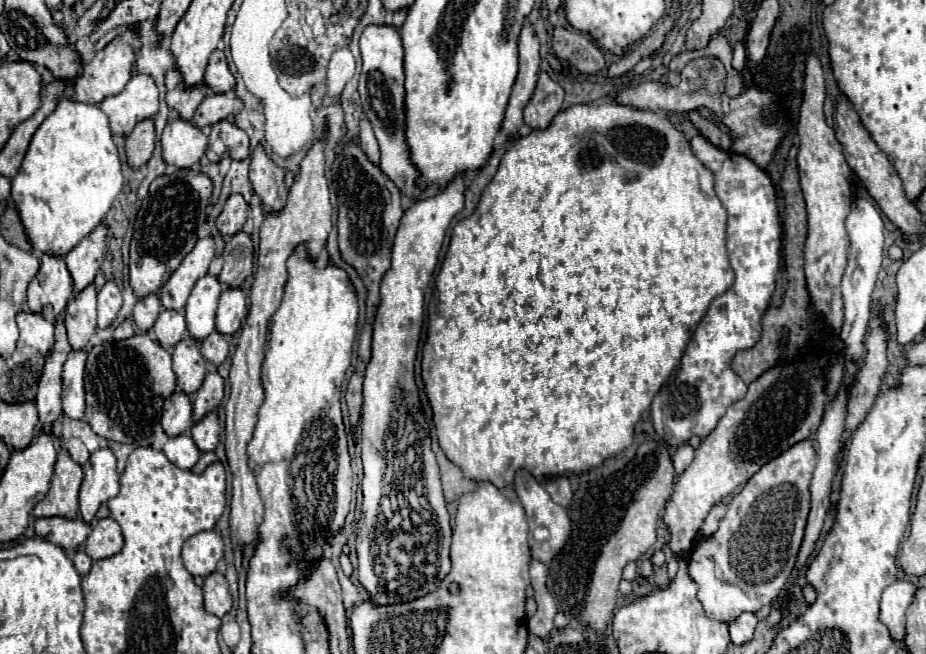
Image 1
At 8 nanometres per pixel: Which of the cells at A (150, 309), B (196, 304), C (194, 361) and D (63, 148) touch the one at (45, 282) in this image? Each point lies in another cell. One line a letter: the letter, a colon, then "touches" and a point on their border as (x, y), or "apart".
A: apart
B: apart
C: apart
D: touches (51, 255)

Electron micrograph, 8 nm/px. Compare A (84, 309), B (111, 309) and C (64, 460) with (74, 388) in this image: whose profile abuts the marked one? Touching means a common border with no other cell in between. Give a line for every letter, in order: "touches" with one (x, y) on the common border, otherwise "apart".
A: touches (79, 350)
B: apart
C: apart

